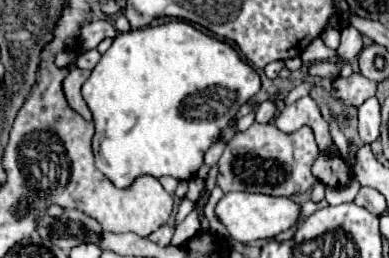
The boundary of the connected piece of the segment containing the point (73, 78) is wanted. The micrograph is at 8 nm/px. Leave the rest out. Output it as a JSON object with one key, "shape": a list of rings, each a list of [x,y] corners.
{"shape":[[[73,66],[73,68],[69,70],[69,74],[65,76],[65,80],[63,80],[63,92],[65,92],[65,98],[67,98],[69,106],[71,106],[77,114],[81,114],[85,120],[91,120],[91,112],[89,112],[85,100],[81,98],[81,86],[83,86],[83,82],[87,80],[87,76],[89,76],[87,70],[81,70],[81,68]]]}

